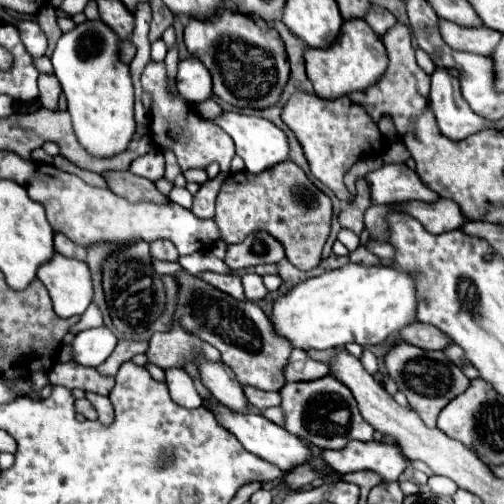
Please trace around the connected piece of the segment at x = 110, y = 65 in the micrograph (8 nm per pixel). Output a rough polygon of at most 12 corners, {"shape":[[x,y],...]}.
{"shape":[[100,20],[58,40],[52,66],[94,158],[136,132],[118,36]]}

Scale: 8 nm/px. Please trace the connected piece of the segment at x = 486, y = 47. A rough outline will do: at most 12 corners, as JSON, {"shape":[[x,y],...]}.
{"shape":[[438,20],[444,42],[462,52],[490,56],[502,38],[486,26]]}

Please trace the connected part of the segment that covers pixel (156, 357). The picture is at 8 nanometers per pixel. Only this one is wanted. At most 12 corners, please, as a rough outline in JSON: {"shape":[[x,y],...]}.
{"shape":[[174,320],[170,332],[154,334],[146,352],[160,368],[194,362],[200,348],[218,362],[218,350]]}

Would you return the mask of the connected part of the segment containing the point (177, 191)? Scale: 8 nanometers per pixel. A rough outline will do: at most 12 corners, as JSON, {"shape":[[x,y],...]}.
{"shape":[[172,188],[168,198],[182,208],[192,206],[192,194],[186,188]]}

